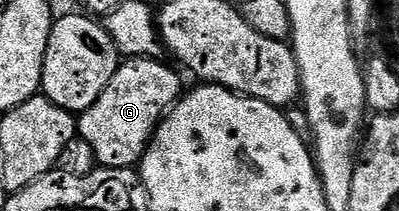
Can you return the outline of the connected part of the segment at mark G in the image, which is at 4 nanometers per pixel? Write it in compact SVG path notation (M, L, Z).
M131 57L119 64L116 75L104 87L100 99L77 118L77 136L86 140L99 166L129 169L141 162L162 118L174 108L184 92L179 70L153 57Z

